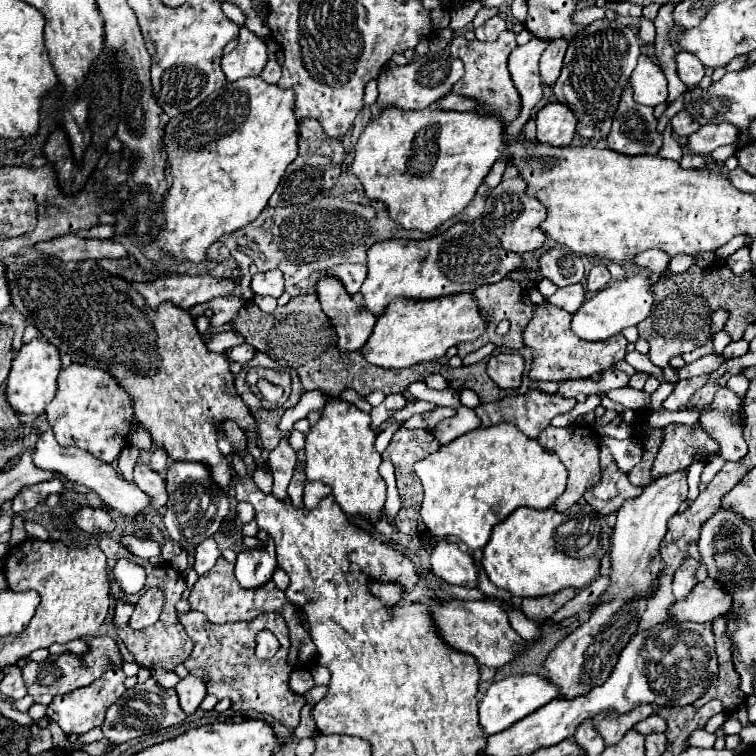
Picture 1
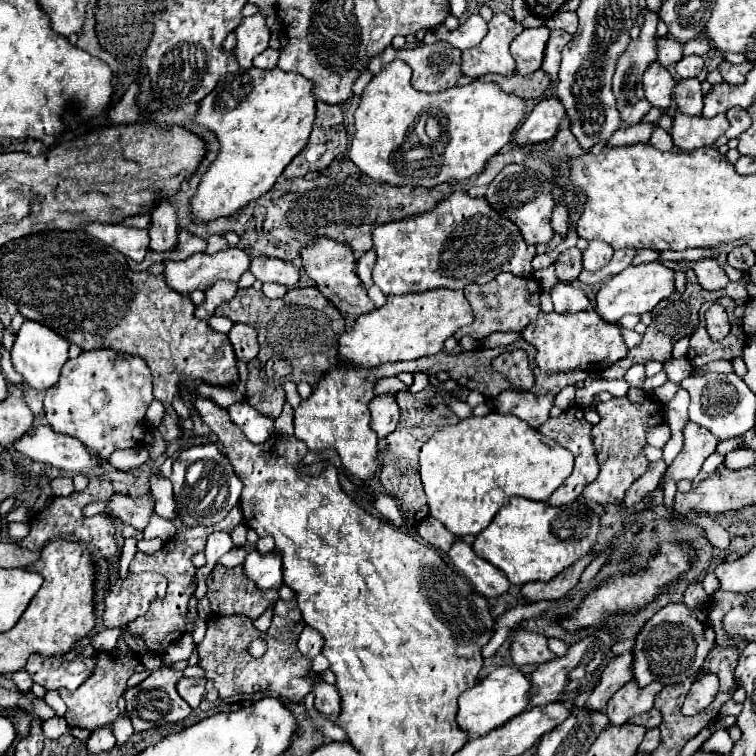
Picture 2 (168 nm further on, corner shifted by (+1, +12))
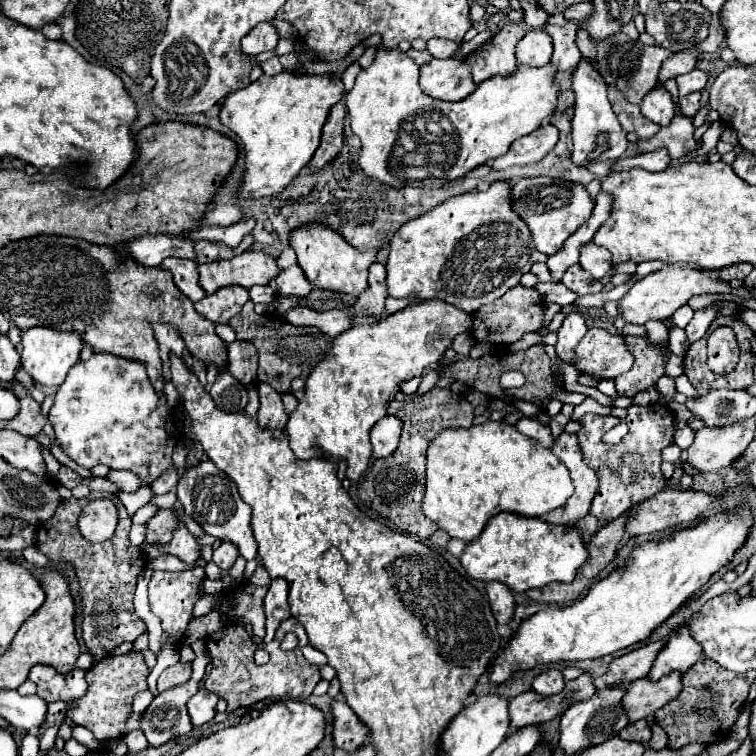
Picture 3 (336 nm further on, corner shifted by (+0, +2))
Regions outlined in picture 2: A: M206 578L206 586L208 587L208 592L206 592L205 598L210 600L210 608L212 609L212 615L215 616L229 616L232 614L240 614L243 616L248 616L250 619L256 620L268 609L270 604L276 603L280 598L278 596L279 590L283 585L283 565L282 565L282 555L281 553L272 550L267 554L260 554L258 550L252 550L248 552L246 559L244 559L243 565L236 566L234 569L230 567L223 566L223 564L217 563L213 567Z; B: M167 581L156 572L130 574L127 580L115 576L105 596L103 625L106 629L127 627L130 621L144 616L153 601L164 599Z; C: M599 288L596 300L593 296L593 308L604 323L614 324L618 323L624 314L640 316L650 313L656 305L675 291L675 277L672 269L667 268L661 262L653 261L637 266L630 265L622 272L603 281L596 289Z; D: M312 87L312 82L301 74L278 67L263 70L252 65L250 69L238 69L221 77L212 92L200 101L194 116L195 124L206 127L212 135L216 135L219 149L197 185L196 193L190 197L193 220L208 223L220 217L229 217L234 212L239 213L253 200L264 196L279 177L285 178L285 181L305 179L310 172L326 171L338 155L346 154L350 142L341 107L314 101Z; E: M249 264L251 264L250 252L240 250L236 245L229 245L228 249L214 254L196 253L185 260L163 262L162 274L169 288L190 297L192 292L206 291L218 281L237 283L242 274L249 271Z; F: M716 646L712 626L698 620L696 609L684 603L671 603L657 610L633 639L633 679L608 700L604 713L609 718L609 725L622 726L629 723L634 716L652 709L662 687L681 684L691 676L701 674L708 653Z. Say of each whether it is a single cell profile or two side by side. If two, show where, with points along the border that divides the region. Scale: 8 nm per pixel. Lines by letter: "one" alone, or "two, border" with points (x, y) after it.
A: two, border (243, 565), (242, 572), (257, 587), (263, 590), (269, 587), (277, 589)
B: one
C: one
D: two, border (316, 101), (312, 129), (307, 137), (307, 142), (285, 166), (281, 176)
E: one
F: two, border (633, 678), (639, 687), (644, 687), (651, 681), (659, 682), (663, 686)

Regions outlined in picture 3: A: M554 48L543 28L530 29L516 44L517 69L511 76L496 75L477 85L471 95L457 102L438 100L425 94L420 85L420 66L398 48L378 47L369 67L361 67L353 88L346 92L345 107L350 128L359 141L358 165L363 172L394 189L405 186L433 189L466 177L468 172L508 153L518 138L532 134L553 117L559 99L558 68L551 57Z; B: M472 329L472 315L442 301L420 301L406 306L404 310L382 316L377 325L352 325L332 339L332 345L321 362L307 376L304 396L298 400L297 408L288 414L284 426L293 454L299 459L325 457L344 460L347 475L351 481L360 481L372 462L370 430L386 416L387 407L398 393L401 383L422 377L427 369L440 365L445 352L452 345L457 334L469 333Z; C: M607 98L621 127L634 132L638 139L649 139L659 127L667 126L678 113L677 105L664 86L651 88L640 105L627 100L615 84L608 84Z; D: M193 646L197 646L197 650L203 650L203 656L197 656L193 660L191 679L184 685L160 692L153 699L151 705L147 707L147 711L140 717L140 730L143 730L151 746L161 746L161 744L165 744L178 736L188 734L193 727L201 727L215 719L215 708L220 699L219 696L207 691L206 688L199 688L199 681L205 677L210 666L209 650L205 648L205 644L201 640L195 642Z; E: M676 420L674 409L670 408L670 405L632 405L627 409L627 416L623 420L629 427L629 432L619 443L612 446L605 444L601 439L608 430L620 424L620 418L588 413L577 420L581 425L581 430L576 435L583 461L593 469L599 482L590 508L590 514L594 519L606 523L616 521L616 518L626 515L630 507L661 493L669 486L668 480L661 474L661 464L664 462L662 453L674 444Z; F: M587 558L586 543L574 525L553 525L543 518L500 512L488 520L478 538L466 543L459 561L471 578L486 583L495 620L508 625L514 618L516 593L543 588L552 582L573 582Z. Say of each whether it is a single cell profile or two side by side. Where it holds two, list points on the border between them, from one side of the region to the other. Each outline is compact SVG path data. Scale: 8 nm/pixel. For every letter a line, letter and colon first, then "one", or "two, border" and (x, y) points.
A: two, border (550, 61), (538, 67), (526, 63), (518, 64)
B: one
C: two, border (640, 105), (639, 110), (651, 122), (659, 126)
D: two, border (199, 688), (185, 705), (189, 720), (194, 726)
E: one
F: two, border (486, 583), (493, 580), (498, 581), (514, 594)

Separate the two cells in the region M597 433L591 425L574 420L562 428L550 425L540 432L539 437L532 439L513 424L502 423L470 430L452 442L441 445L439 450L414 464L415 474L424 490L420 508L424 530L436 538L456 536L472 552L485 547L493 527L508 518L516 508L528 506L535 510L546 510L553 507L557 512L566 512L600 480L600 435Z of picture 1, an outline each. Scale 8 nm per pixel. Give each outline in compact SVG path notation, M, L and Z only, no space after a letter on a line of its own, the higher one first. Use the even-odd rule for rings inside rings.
M574 420L572 424L562 428L554 428L550 425L536 438L541 447L555 453L568 470L566 490L555 500L554 506L552 506L557 512L566 512L568 508L580 502L584 492L600 480L600 435L597 433L591 425L587 426L585 423Z
M510 423L470 430L417 461L414 471L424 490L420 508L424 530L436 538L456 536L468 546L469 552L485 547L491 538L493 527L508 518L516 508L552 508L555 500L565 492L568 479L567 467L555 453L541 447L537 439L525 436Z

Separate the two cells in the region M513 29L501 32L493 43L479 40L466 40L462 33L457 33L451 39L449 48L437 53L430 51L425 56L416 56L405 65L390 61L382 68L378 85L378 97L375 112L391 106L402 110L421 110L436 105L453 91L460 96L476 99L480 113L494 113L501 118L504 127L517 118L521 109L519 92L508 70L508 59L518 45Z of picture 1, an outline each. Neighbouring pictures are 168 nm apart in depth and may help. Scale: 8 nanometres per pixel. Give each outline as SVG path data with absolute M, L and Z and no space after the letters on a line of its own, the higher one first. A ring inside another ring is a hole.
M513 29L501 32L493 43L480 42L477 39L468 41L462 33L457 33L449 45L450 54L461 59L464 64L464 75L454 84L453 93L476 99L480 104L476 111L498 115L505 128L517 118L521 109L520 95L508 70L509 55L518 45L515 37Z
M449 48L437 53L430 51L425 56L416 56L405 65L390 61L382 68L378 85L378 97L375 112L391 106L402 110L421 110L436 105L437 101L452 92L454 84L464 75L464 64L461 59L450 54Z

